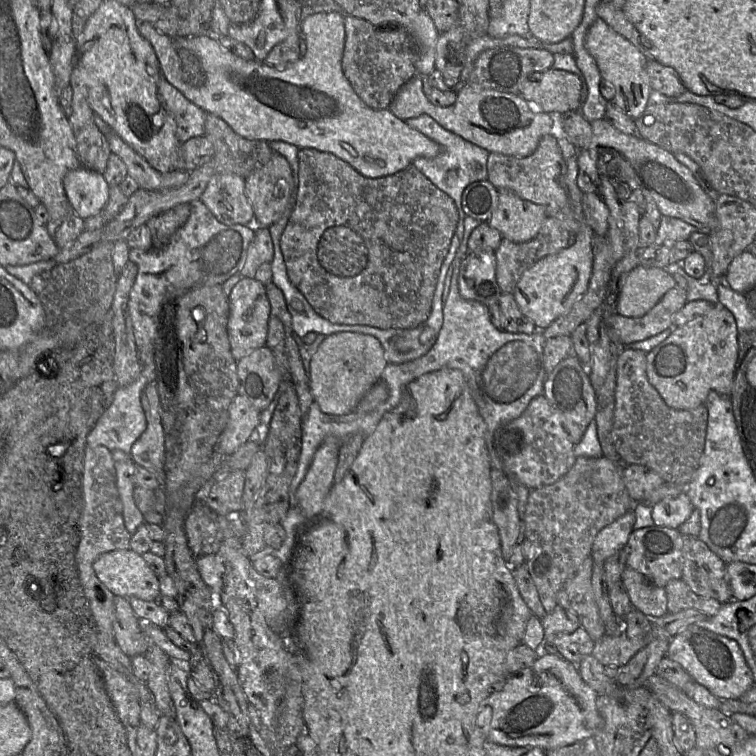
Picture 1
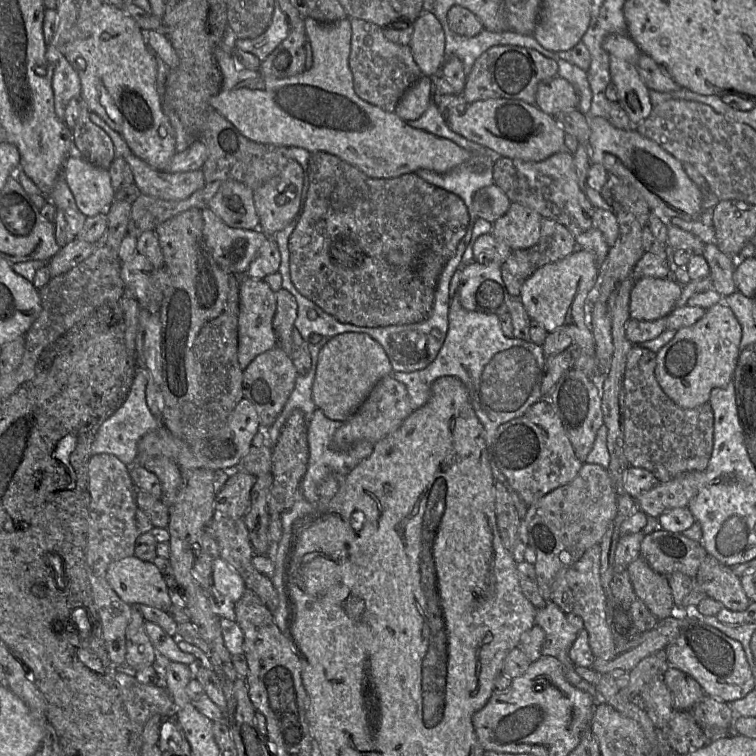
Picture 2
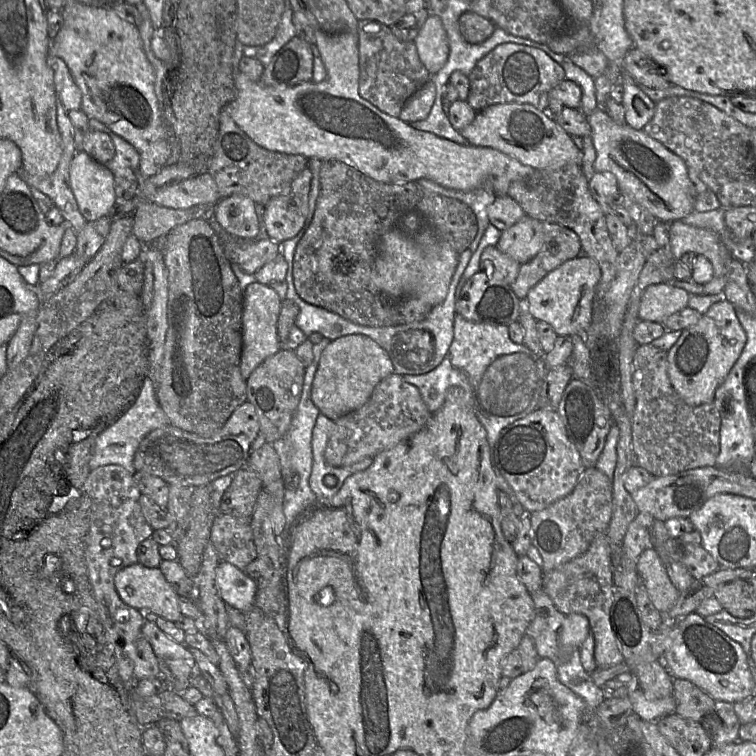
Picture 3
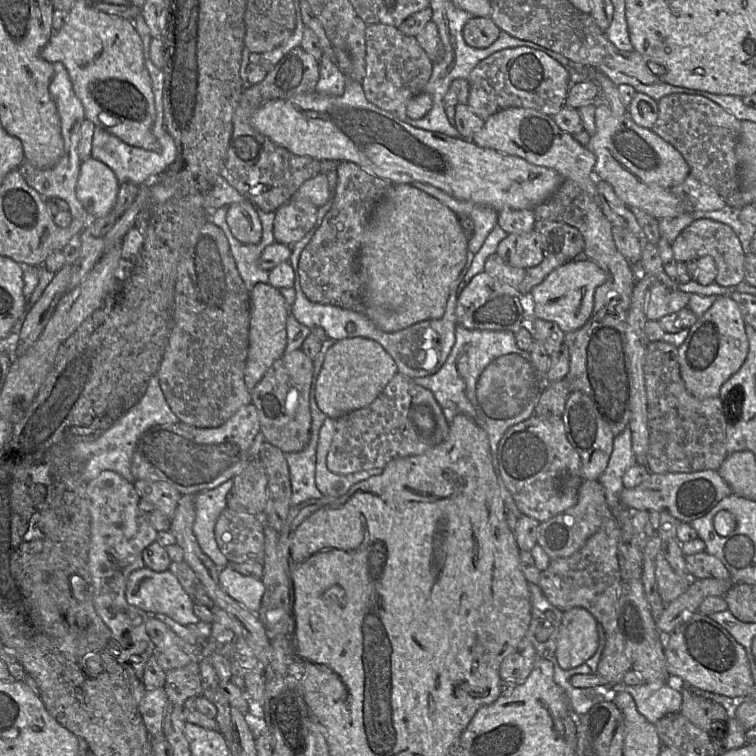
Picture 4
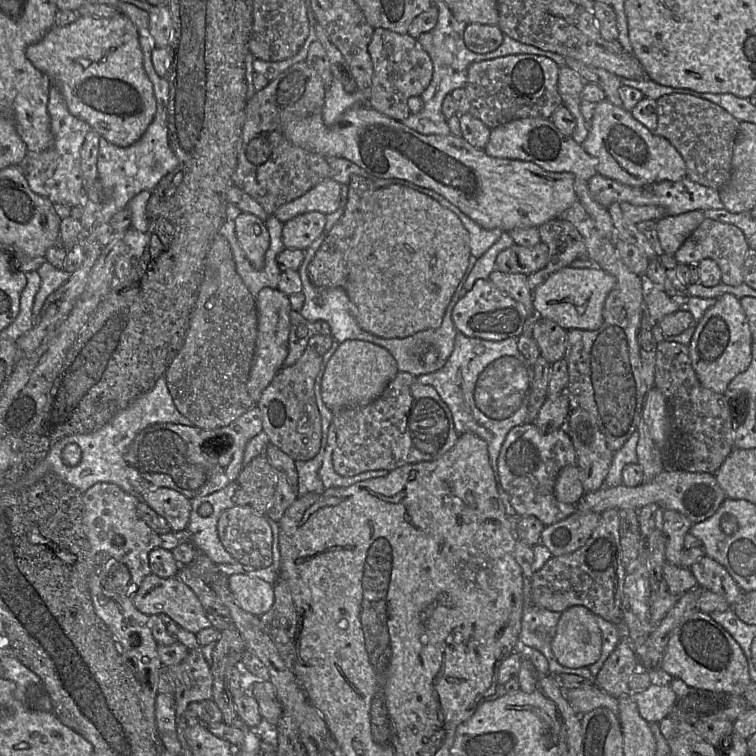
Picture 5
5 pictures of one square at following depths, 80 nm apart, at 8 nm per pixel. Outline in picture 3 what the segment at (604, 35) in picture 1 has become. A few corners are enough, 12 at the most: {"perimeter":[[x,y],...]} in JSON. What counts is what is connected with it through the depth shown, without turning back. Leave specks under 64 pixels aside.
{"perimeter":[[624,70],[622,104],[626,123],[642,130],[656,103]]}

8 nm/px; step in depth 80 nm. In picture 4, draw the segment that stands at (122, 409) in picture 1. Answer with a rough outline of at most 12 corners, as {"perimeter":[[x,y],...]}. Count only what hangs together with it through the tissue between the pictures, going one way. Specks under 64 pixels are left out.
{"perimeter":[[158,378],[96,440],[71,443],[86,483],[111,470],[133,484],[140,436],[179,422]]}

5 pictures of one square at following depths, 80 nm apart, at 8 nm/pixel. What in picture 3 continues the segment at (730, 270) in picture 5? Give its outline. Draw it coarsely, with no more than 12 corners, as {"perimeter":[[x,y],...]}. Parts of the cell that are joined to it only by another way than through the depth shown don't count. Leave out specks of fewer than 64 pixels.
{"perimeter":[[677,220],[669,224],[675,260],[704,255],[714,275],[705,294],[723,292],[734,257],[716,232]]}

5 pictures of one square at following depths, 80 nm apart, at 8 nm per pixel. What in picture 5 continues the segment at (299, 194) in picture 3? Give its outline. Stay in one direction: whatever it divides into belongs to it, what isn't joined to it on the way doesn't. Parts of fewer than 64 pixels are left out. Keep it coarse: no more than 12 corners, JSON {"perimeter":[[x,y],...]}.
{"perimeter":[[326,215],[283,223],[285,248],[305,250],[325,233]]}

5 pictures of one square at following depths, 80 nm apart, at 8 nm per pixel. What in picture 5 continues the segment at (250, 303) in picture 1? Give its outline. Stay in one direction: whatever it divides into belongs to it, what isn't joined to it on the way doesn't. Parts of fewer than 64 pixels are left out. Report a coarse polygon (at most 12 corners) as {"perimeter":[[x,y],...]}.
{"perimeter":[[265,287],[255,297],[257,338],[247,380],[256,403],[283,367],[289,297]]}

